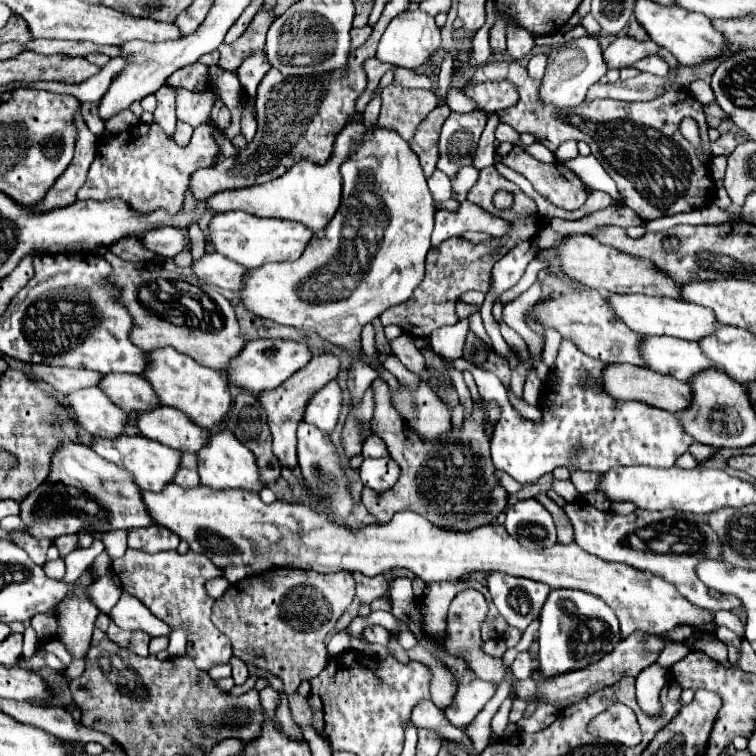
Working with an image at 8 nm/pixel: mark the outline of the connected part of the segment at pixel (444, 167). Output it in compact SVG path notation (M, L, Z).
M473 110L467 114L453 112L439 138L439 162L437 170L455 178L463 166L473 164L473 152L487 122L485 110Z

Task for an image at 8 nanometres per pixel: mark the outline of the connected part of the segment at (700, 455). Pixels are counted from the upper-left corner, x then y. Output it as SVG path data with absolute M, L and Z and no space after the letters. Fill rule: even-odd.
M693 442L693 444L689 446L689 454L693 454L693 458L697 458L699 462L701 462L701 460L707 460L713 452L715 452L715 448L709 448L709 446L697 444L697 442Z

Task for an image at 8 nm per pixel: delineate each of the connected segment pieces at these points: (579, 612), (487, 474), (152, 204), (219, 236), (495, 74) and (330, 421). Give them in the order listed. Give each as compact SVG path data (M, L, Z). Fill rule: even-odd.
M553 590L543 604L540 614L539 632L539 670L543 678L555 678L559 674L585 668L601 660L617 642L619 622L613 610L597 596L579 590Z
M377 378L371 388L375 400L371 430L385 440L389 456L401 466L401 476L391 490L375 492L369 488L361 492L365 508L377 518L377 522L389 522L393 514L411 510L429 518L429 522L437 522L437 526L449 526L457 530L471 530L491 524L505 510L507 492L495 482L493 476L495 468L489 456L489 438L483 430L485 416L481 410L475 406L473 414L465 418L461 430L453 428L439 440L427 442L401 420L389 400L387 384L381 378Z
M205 122L203 126L197 126L193 130L193 138L189 142L189 146L179 148L173 140L169 140L165 136L165 132L161 130L161 126L153 124L135 124L125 132L119 134L109 134L105 140L99 142L97 148L97 156L89 168L87 174L87 182L81 186L81 190L77 192L77 200L85 200L85 198L93 198L93 200L111 200L111 198L121 198L129 204L129 208L137 214L151 214L157 210L163 210L167 214L177 214L183 206L183 196L185 190L189 186L189 178L195 170L199 168L207 168L213 164L213 158L219 154L219 144L213 138L213 124Z
M231 210L231 212L219 212L213 214L211 224L209 224L209 238L207 244L213 246L215 252L223 254L225 258L245 266L245 268L257 268L267 262L289 262L297 260L307 242L311 240L313 234L305 230L299 222L289 222L289 220L273 220L273 218L257 218L247 212Z
M491 60L479 66L473 74L473 82L487 80L509 80L517 86L519 102L499 112L501 122L509 124L517 132L535 134L537 142L545 144L553 152L565 140L585 140L591 146L593 156L603 164L605 172L617 182L623 204L635 210L643 220L703 208L713 196L713 180L709 176L707 160L701 160L679 132L679 122L683 116L693 116L699 122L707 158L717 154L727 156L737 144L745 142L745 136L739 132L727 132L717 142L709 142L703 104L695 100L689 90L669 90L651 102L619 102L605 98L589 104L583 102L581 106L575 106L575 110L553 110L553 106L541 106L539 82L531 80L527 76L527 68L519 62Z
M335 380L325 384L321 390L313 394L313 398L305 406L303 420L317 426L323 432L331 432L337 424L341 410L341 388Z

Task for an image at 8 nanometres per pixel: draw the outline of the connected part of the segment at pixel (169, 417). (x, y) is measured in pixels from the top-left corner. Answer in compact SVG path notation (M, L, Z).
M155 406L137 412L137 428L149 440L157 440L181 452L197 452L207 442L207 430L171 406Z

